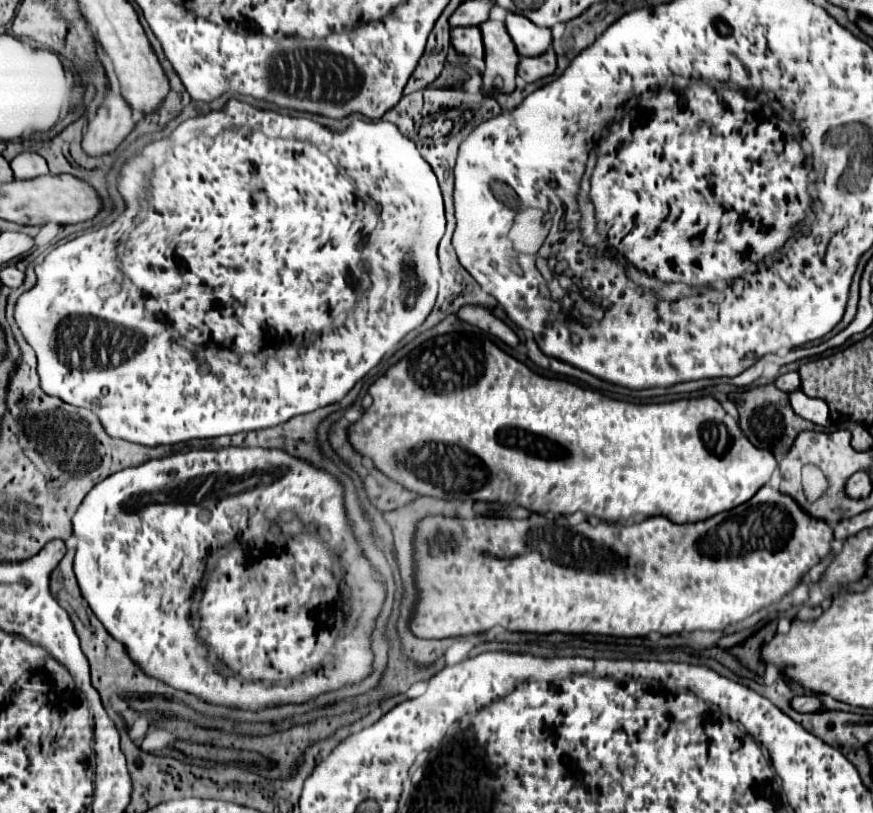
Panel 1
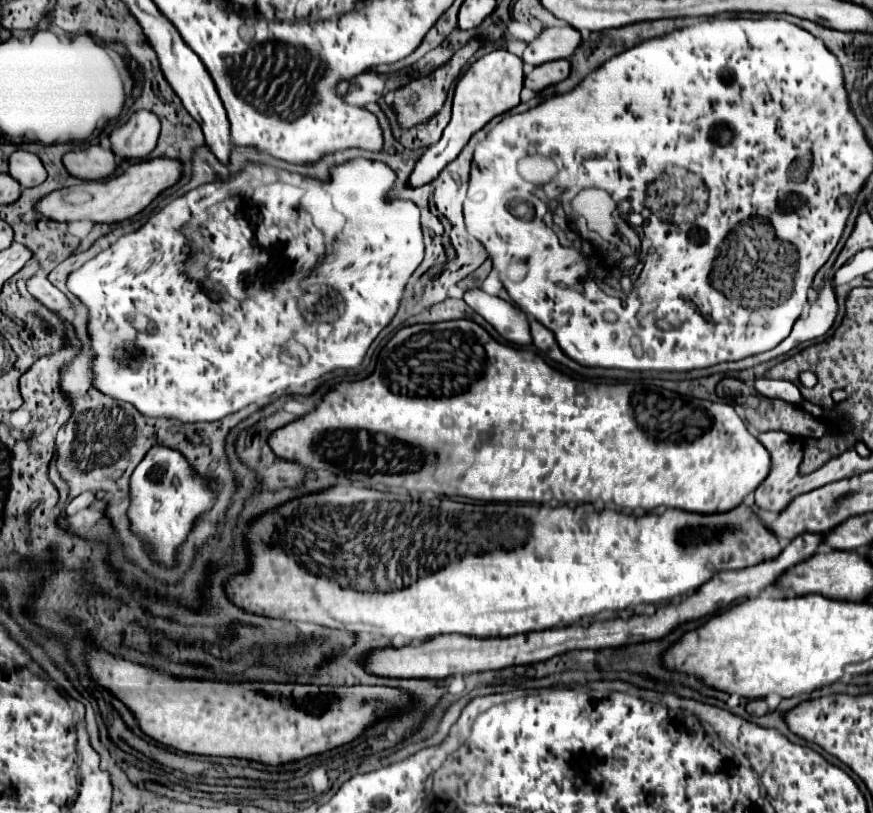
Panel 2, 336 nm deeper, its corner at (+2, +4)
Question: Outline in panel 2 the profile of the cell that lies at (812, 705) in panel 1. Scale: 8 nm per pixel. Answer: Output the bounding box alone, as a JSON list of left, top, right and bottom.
[744,699,770,717]

